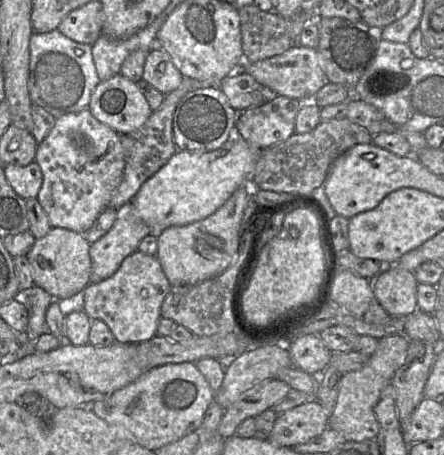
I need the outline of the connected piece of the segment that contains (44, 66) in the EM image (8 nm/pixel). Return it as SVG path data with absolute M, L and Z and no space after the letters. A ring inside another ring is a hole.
M56 29L48 33L34 32L29 51L28 91L33 105L42 107L56 119L88 108L91 95L100 83L92 45L75 42Z

